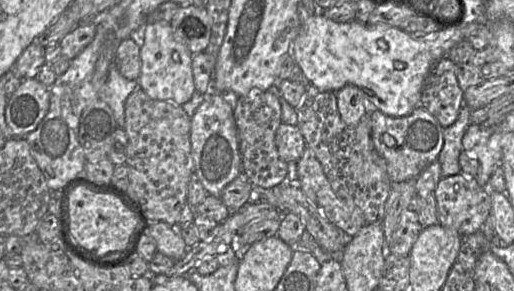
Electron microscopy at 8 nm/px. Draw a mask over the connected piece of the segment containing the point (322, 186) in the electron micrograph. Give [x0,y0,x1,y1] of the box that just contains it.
[297,146,367,237]

